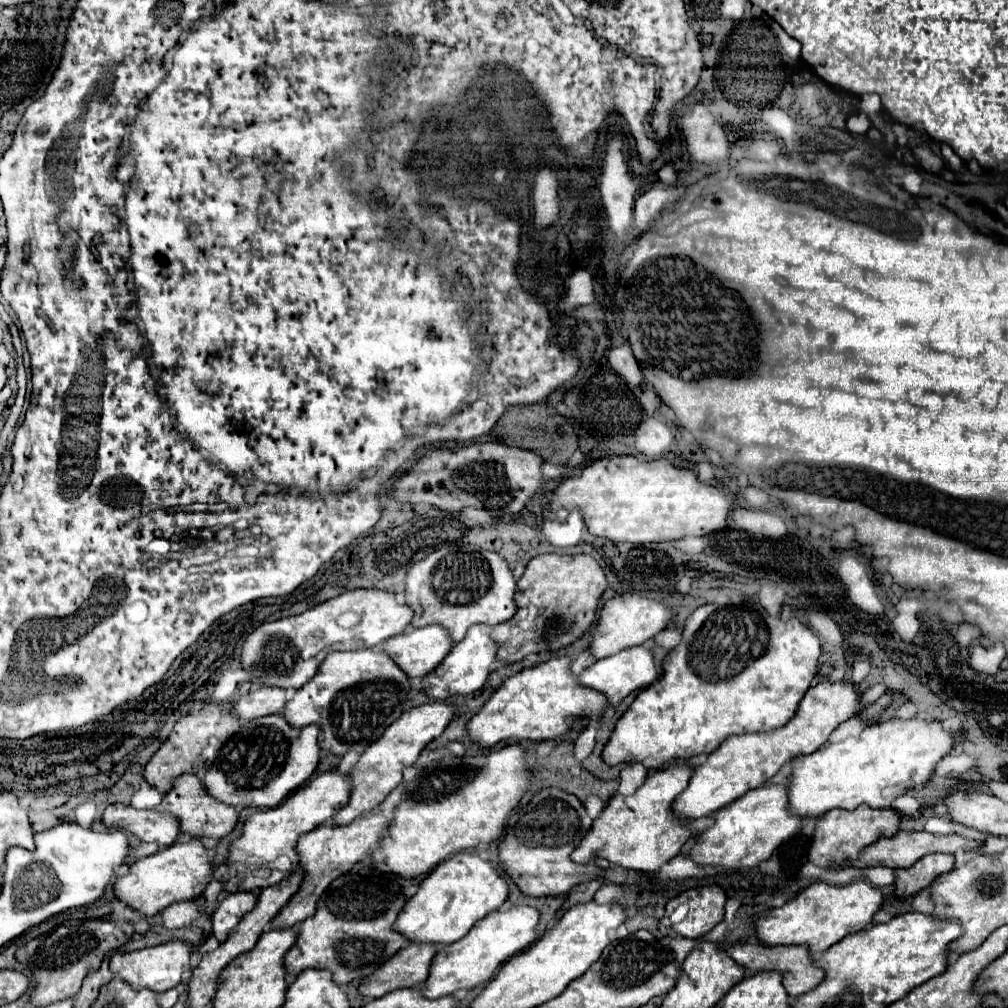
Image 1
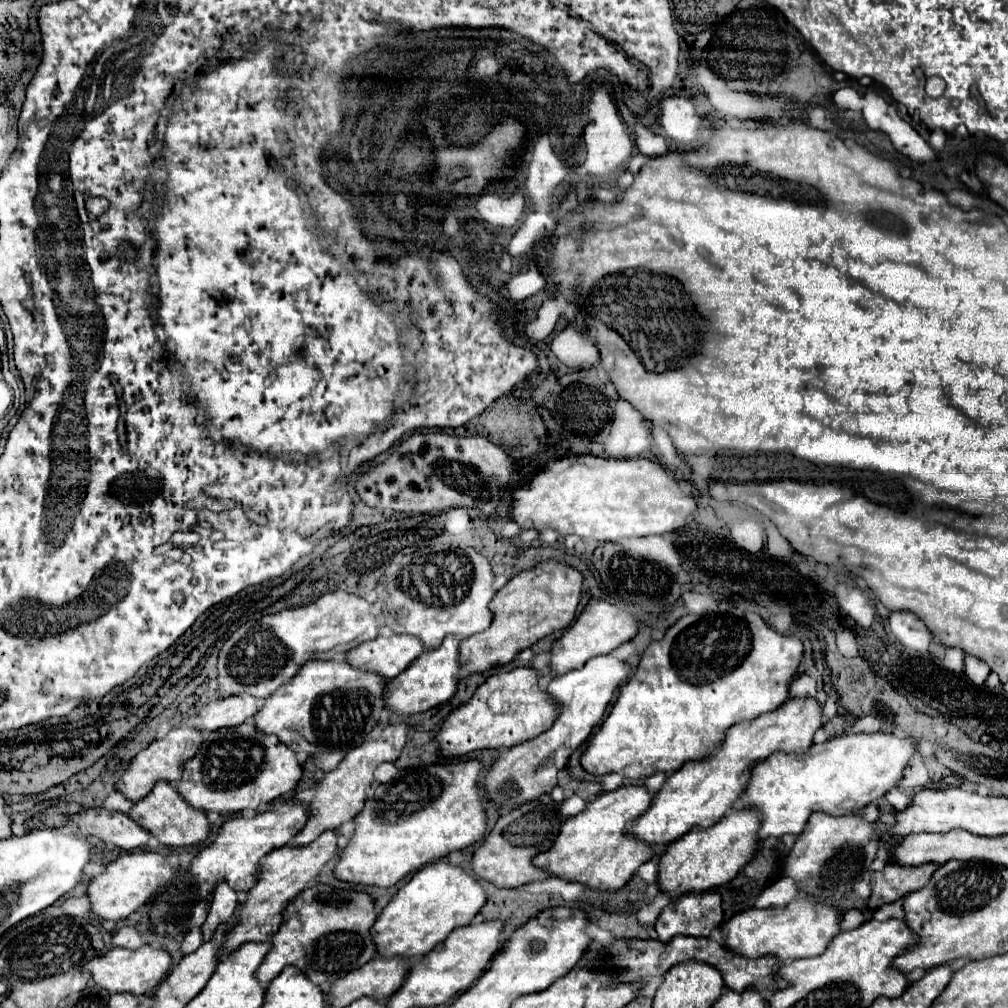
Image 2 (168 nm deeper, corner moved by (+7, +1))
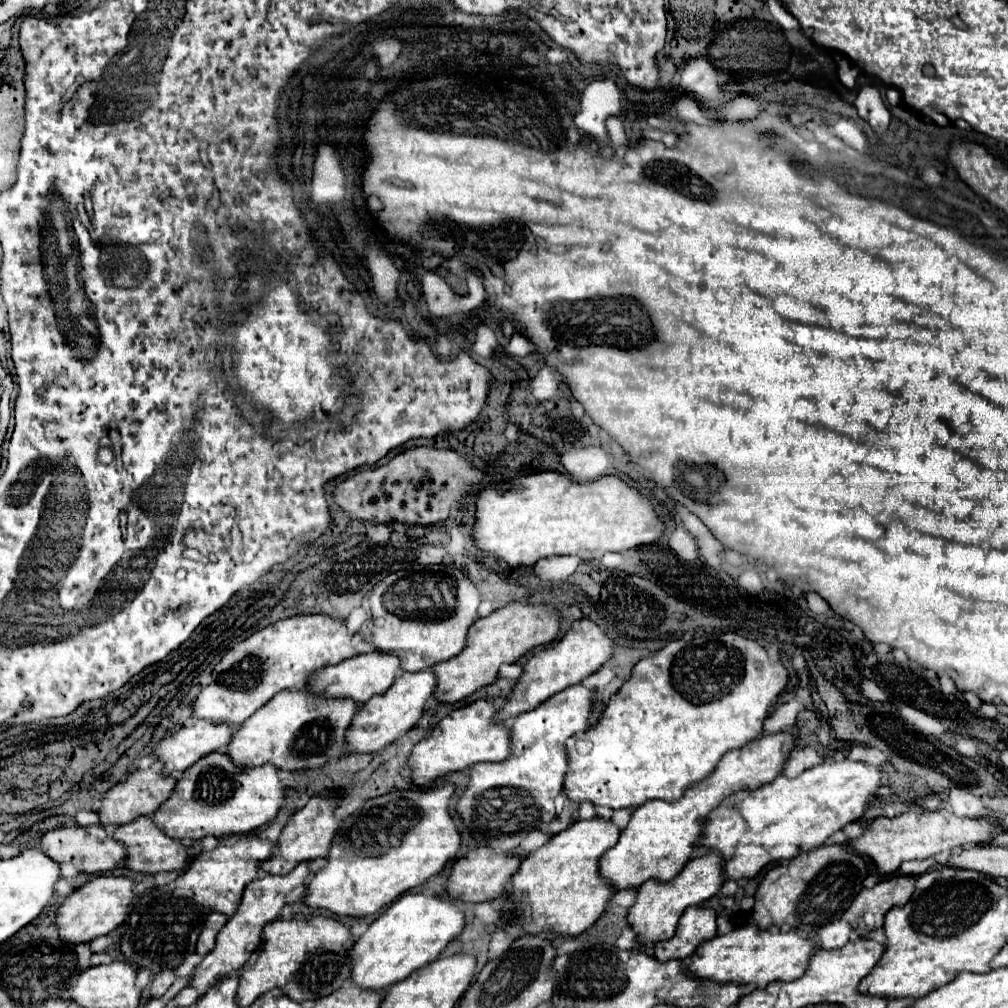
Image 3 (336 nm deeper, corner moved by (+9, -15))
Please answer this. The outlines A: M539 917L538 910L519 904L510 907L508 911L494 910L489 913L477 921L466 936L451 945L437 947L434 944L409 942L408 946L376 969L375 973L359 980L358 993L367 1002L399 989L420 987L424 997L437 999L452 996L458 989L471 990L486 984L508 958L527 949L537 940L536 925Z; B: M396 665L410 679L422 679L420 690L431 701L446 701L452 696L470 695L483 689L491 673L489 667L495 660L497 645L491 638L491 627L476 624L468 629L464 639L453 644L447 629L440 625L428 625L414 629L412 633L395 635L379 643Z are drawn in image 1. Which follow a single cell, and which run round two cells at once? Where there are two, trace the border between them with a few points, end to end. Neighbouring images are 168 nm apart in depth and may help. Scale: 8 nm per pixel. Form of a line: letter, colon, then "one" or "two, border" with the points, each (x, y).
A: two, border (438, 947), (429, 964), (427, 976), (420, 987)
B: two, border (453, 644), (447, 655), (422, 677)

